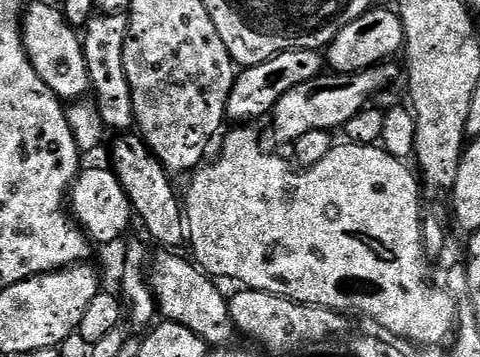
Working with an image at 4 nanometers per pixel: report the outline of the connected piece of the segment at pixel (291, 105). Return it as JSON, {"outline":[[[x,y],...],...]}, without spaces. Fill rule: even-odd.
{"outline":[[[387,61],[377,67],[369,67],[351,75],[326,73],[321,77],[308,81],[304,85],[296,85],[296,89],[288,89],[284,97],[275,105],[272,112],[274,119],[274,135],[280,142],[293,145],[297,139],[304,137],[312,129],[333,132],[334,127],[345,128],[346,123],[356,113],[360,113],[371,102],[373,95],[378,95],[400,71],[394,68],[393,62]]]}

